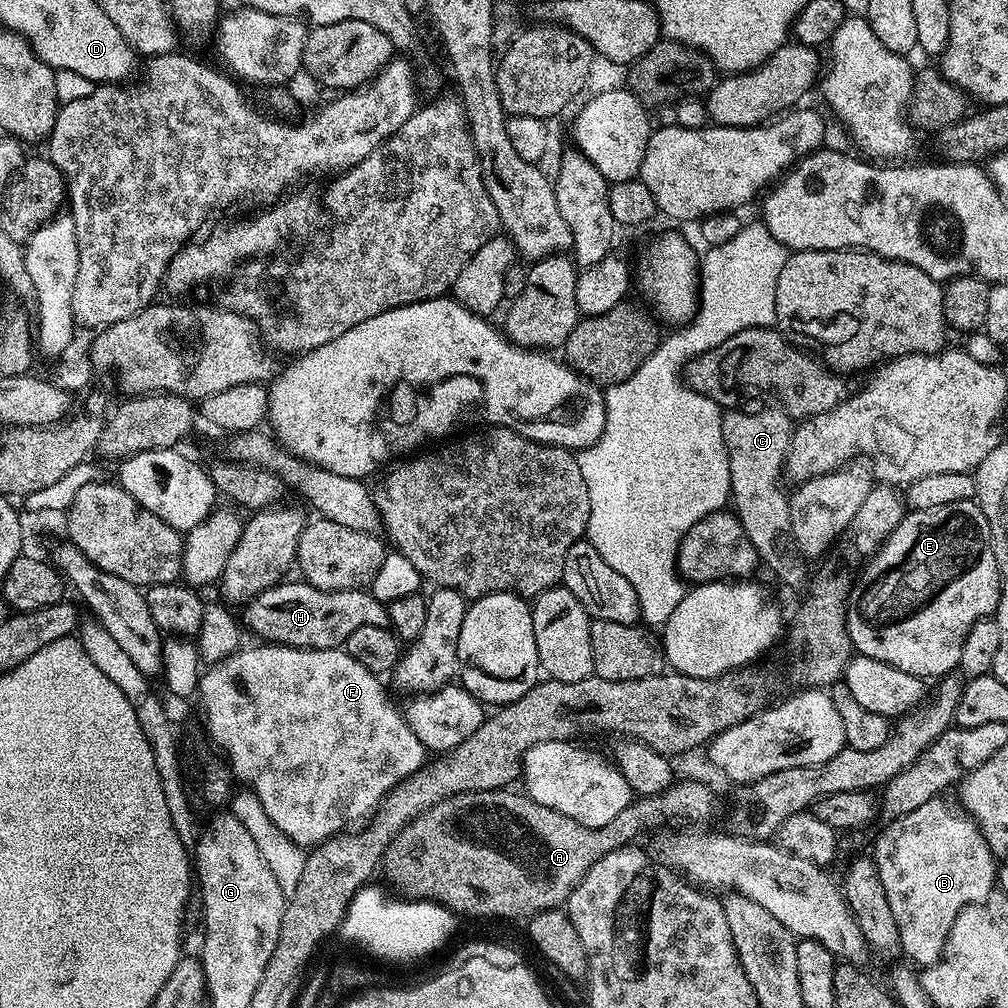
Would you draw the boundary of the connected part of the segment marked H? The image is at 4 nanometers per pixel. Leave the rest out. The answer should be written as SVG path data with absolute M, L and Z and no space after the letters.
M281 582L246 604L243 623L261 641L288 644L291 648L339 648L361 626L389 627L388 605L378 602L371 591L318 590L306 582Z

